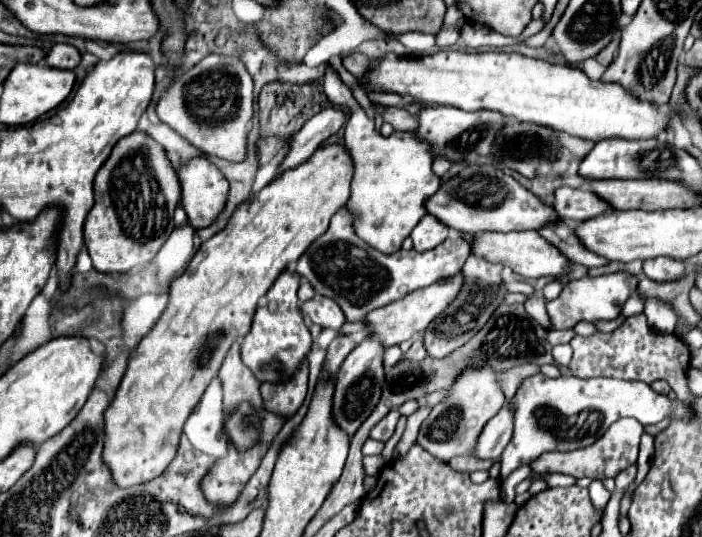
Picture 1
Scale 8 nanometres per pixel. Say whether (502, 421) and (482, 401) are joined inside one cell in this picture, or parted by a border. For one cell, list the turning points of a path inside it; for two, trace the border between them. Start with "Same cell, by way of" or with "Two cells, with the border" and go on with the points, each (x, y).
Two cells, with the border (473, 456), (486, 423), (500, 411), (505, 400)

